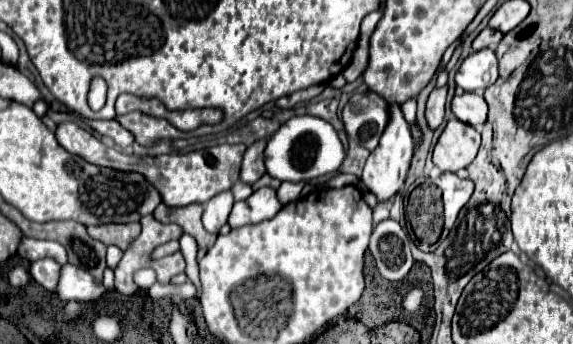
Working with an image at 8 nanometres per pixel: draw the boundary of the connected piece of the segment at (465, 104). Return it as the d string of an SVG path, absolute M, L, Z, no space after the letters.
M481 93L455 95L451 101L451 111L455 117L467 125L483 125L487 121L487 103Z

